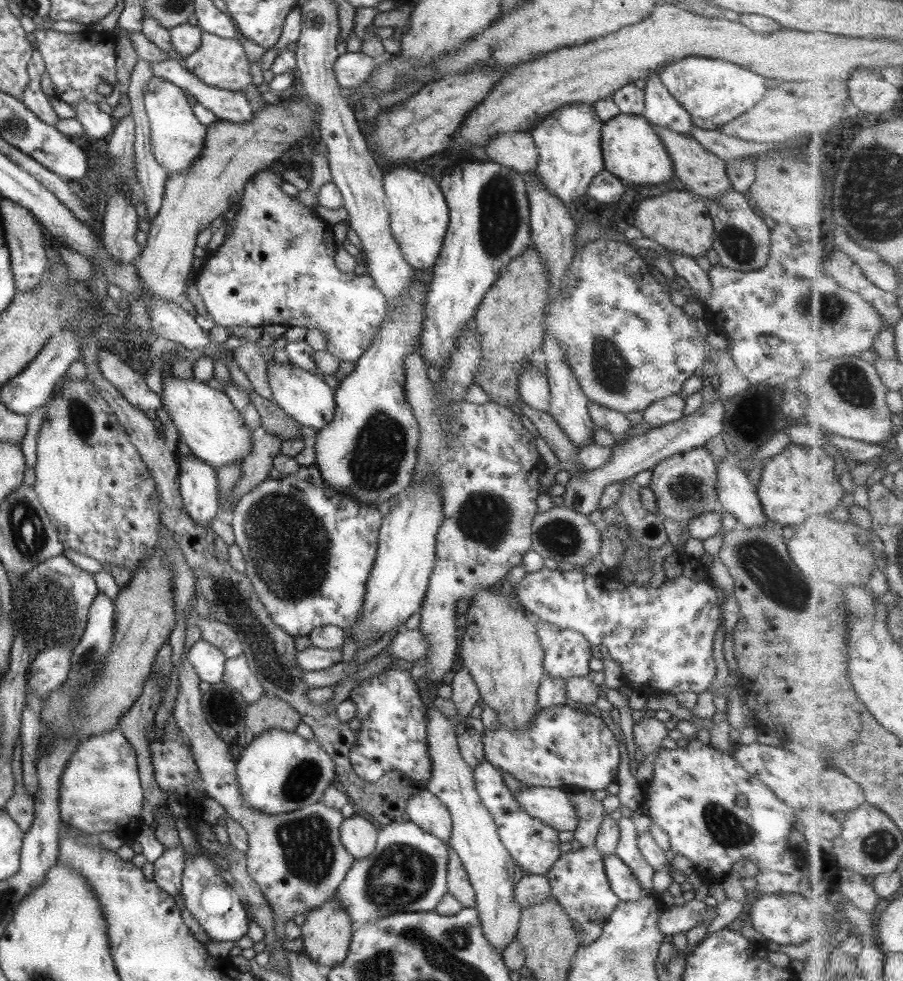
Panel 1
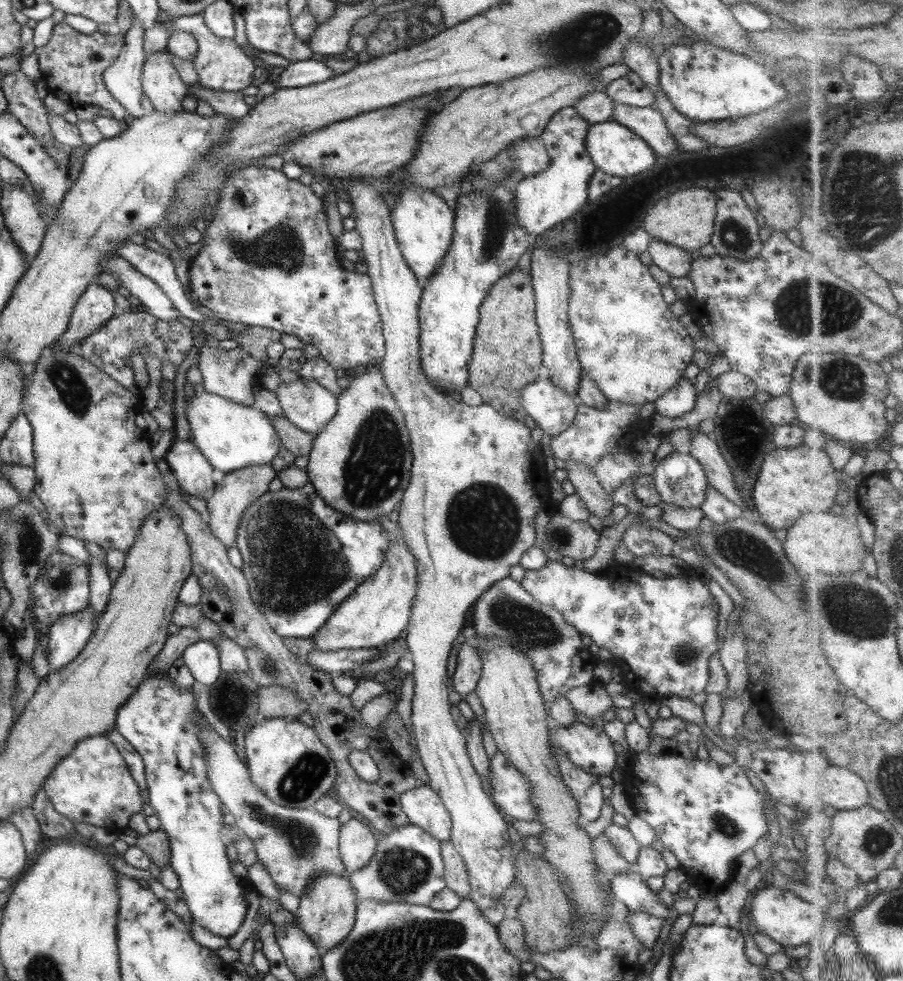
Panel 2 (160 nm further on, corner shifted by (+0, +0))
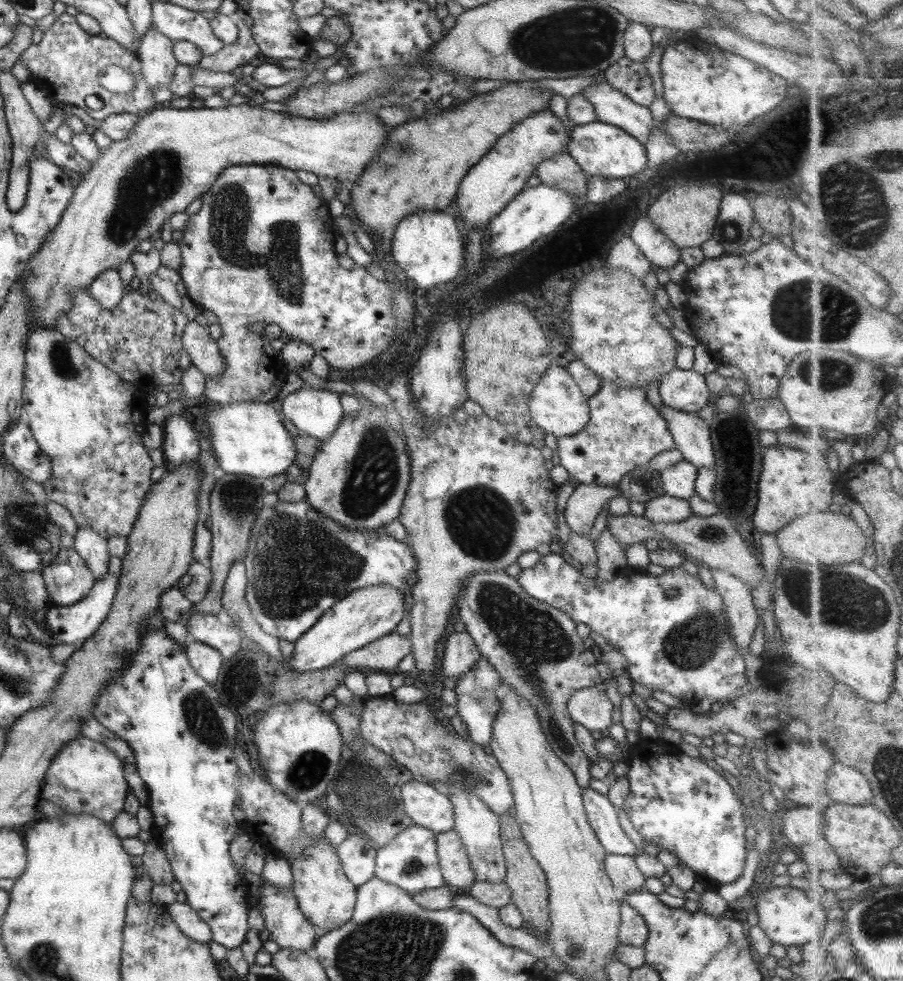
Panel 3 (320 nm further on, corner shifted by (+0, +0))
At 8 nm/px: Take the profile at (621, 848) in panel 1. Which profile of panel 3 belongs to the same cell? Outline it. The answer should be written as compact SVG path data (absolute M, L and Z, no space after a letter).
M586 788L581 794L582 806L589 827L606 854L627 855L632 857L636 847L629 841L617 822L617 808L613 807L607 796L601 796Z

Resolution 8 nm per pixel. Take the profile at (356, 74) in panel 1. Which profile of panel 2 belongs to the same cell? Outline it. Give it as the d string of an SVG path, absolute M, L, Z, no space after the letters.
M313 59L289 63L277 76L275 85L281 88L300 88L331 80L333 73L321 61Z

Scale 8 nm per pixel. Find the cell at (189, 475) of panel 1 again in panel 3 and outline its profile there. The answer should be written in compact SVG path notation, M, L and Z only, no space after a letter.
M187 414L167 417L161 423L163 440L160 451L166 470L172 470L185 463L197 462L200 439L197 438L192 426Z

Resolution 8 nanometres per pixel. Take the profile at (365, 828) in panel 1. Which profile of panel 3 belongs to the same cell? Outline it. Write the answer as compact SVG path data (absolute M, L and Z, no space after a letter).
M348 835L335 847L343 874L355 887L374 876L376 850L363 836Z

